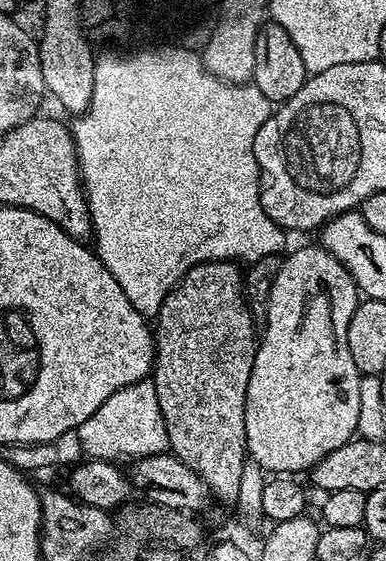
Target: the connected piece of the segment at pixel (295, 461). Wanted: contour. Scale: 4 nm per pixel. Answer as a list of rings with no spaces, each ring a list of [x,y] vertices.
[[[298,248],[290,257],[282,260],[280,270],[276,274],[276,282],[272,282],[270,301],[266,304],[264,319],[266,329],[261,329],[260,339],[254,349],[252,362],[252,378],[248,378],[248,394],[246,395],[246,409],[244,410],[244,426],[246,427],[246,451],[249,459],[254,461],[270,474],[302,474],[305,470],[312,470],[332,450],[340,450],[349,440],[355,439],[358,432],[360,418],[360,382],[362,373],[356,370],[356,362],[352,362],[352,354],[348,350],[348,322],[352,322],[352,314],[356,314],[356,306],[360,293],[352,274],[327,248]]]

